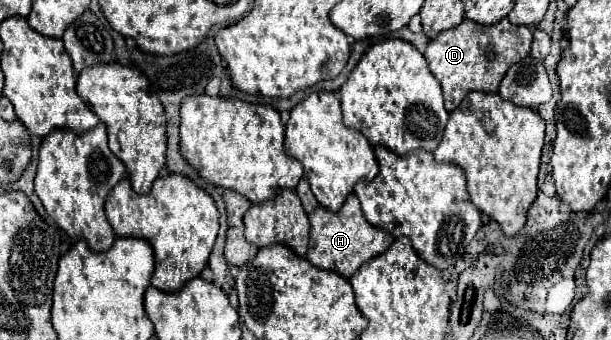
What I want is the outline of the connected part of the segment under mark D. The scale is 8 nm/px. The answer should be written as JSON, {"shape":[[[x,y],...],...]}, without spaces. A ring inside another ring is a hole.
{"shape":[[[465,19],[459,27],[439,33],[437,39],[429,41],[425,59],[431,73],[439,79],[445,97],[445,109],[451,113],[471,91],[497,93],[499,83],[507,69],[529,55],[531,51],[531,29],[525,25],[511,25],[509,19],[503,19],[495,25],[479,25]]]}

